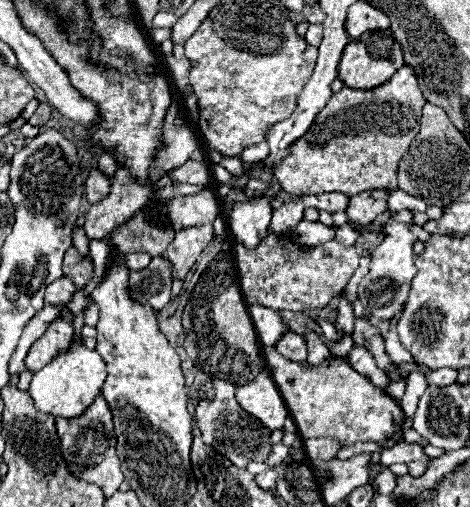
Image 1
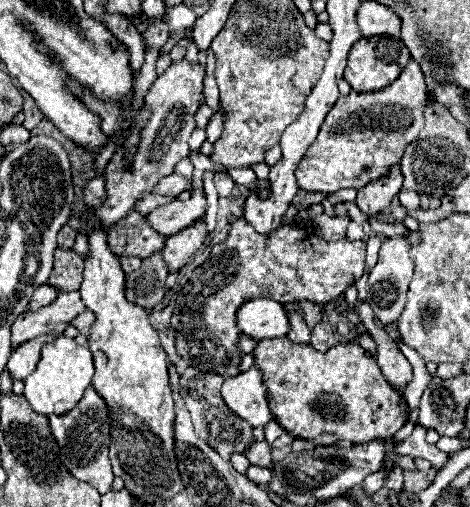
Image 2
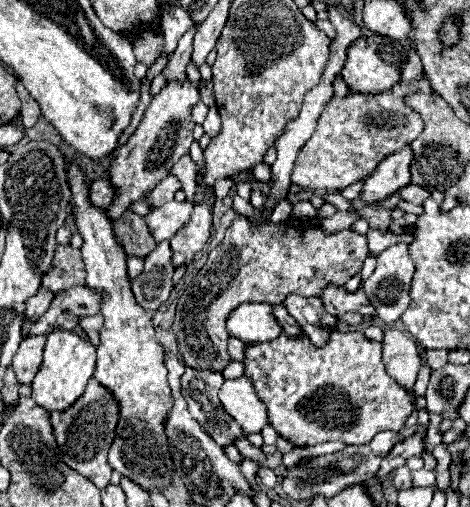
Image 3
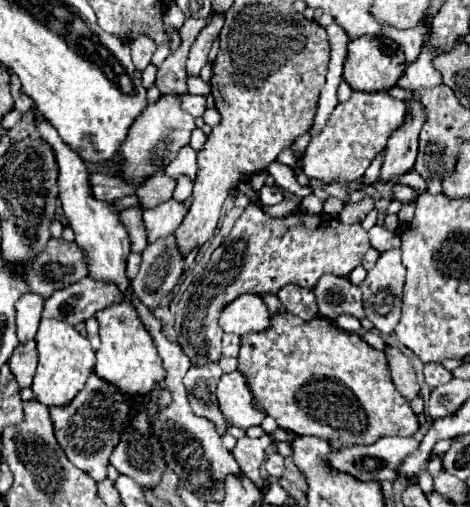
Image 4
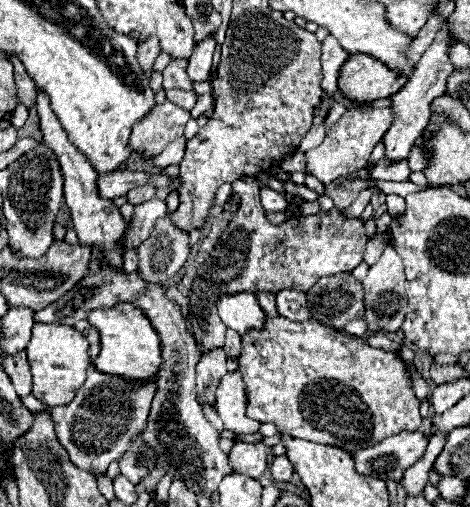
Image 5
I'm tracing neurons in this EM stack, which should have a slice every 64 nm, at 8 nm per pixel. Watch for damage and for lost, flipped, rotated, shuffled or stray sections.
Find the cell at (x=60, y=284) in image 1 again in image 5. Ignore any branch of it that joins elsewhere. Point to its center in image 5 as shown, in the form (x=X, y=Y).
(x=17, y=324)

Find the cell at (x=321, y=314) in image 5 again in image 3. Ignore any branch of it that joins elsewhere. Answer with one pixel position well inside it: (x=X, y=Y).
(x=339, y=302)

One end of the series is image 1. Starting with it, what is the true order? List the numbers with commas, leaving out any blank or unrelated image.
1, 2, 3, 4, 5

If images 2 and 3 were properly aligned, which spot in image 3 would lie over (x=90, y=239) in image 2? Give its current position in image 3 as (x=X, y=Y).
(x=91, y=242)

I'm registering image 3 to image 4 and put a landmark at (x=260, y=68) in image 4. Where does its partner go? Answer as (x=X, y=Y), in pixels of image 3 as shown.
(x=260, y=66)

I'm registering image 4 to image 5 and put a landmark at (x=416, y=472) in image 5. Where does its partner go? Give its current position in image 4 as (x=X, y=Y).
(x=417, y=473)

